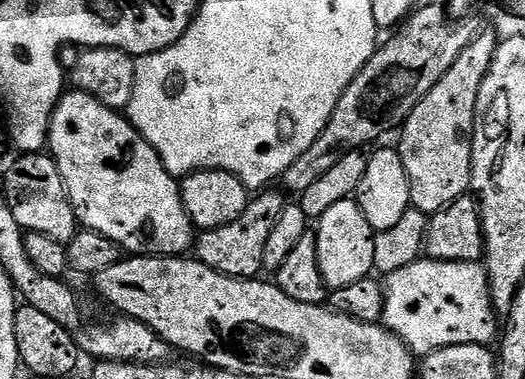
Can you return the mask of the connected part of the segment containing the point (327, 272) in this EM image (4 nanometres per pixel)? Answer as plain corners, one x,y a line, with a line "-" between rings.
347,198
334,204
318,219
316,226
319,270
329,289
345,287
355,280
371,275
375,269
373,262
376,231
370,228
370,222
354,198

